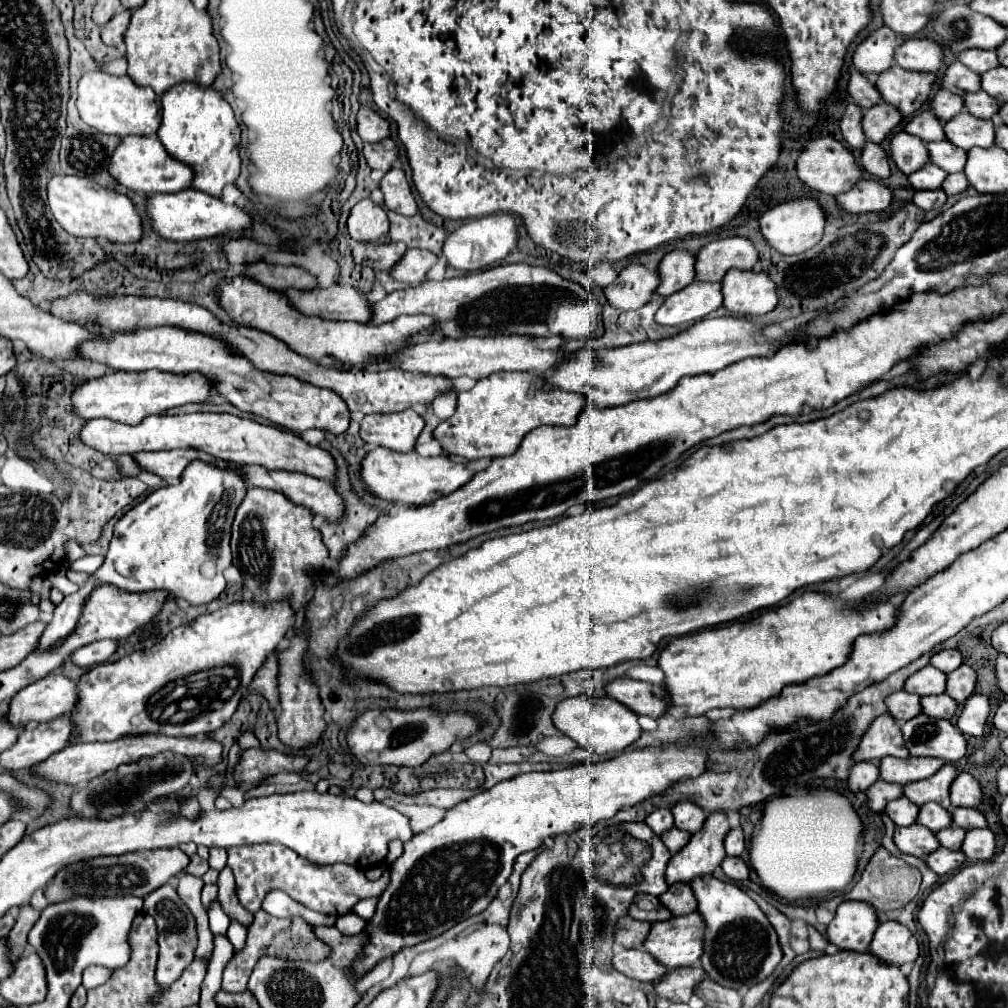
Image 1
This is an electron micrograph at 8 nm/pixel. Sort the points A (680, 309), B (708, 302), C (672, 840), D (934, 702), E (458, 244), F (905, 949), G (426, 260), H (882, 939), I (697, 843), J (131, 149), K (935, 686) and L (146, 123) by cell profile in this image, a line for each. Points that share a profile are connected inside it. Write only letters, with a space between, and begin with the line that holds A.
A B
C
D
E
F H
G
I
J
K
L

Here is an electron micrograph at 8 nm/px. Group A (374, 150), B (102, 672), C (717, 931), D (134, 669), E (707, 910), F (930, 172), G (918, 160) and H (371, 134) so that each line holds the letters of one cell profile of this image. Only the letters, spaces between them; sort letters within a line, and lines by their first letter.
A
B D
C E
F
G
H

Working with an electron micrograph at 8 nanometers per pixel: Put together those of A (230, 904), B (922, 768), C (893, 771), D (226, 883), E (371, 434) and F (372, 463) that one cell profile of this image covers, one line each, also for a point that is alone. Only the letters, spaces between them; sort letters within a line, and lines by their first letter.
A D
B C
E
F

